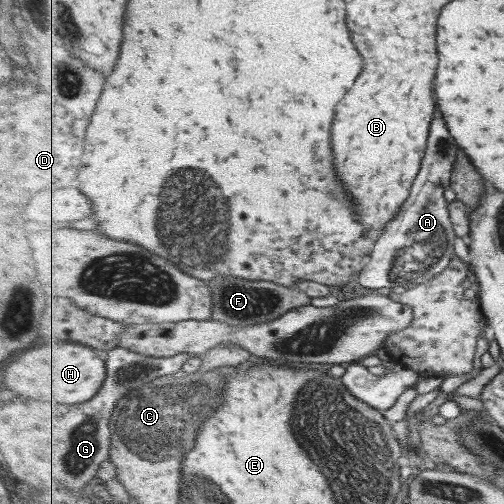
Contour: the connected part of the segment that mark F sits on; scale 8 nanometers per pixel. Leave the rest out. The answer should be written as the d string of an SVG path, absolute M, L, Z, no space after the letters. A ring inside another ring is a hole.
M215 276L207 281L213 291L213 321L235 325L249 325L277 319L285 313L302 306L313 304L312 297L294 286L275 284L267 280L247 280L235 276Z

